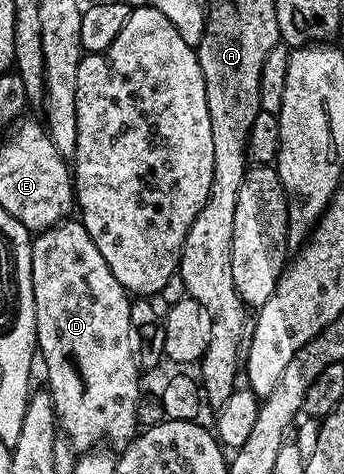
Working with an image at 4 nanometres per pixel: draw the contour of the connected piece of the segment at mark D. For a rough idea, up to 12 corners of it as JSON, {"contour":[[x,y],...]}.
{"contour":[[80,220],[32,239],[37,350],[74,451],[138,433],[131,295]]}

